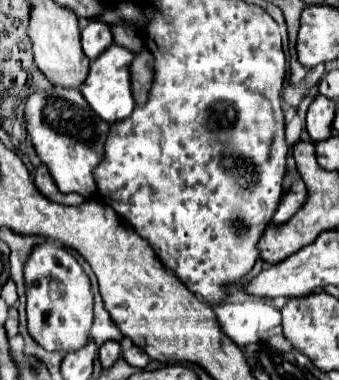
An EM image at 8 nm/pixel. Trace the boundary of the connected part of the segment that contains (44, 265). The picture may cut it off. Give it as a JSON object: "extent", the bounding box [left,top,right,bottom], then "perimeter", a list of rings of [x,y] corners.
{"extent":[23,242,93,352],"perimeter":[[[43,242],[33,246],[33,252],[27,256],[25,266],[23,266],[23,278],[25,278],[25,294],[27,294],[27,332],[33,336],[33,340],[49,350],[49,352],[71,352],[79,350],[87,344],[89,336],[87,332],[91,330],[93,322],[93,294],[91,294],[91,284],[87,274],[83,272],[81,264],[75,260],[73,254],[69,254],[65,248],[55,246],[51,242]]]}

